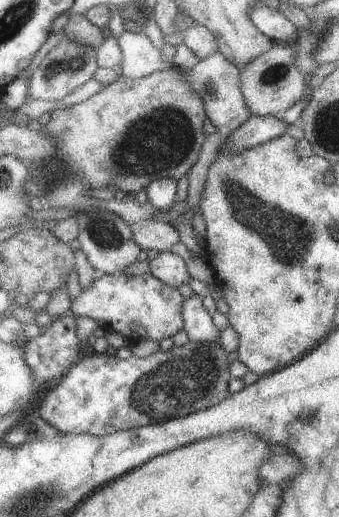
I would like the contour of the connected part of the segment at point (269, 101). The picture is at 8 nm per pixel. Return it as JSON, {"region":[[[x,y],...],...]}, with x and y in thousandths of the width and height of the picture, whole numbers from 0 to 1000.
{"region":[[[805,83],[802,89],[735,118],[705,135],[705,172],[717,184],[717,195],[740,222],[776,226],[776,222],[823,222],[897,182],[900,149],[882,141],[864,126],[864,95],[855,85]]]}

